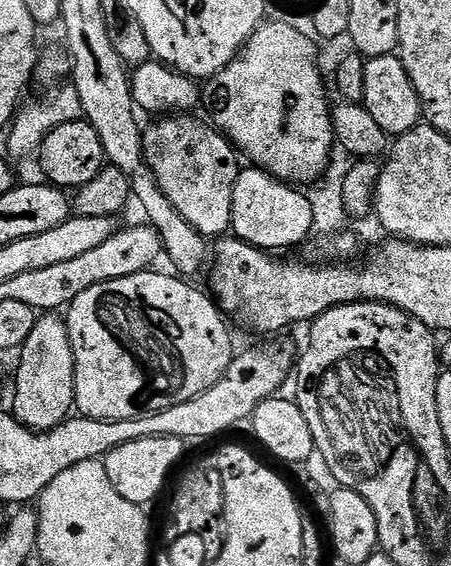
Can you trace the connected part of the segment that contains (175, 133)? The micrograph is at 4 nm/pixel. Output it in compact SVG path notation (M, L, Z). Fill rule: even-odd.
M170 114L165 118L155 119L154 125L142 133L142 149L147 166L152 170L160 190L180 210L184 222L191 224L197 232L207 238L222 238L231 231L232 190L240 171L239 153L233 144L217 128L202 120L193 120L190 114Z

